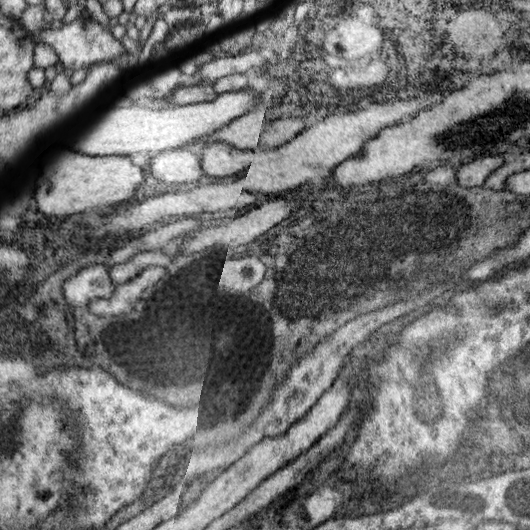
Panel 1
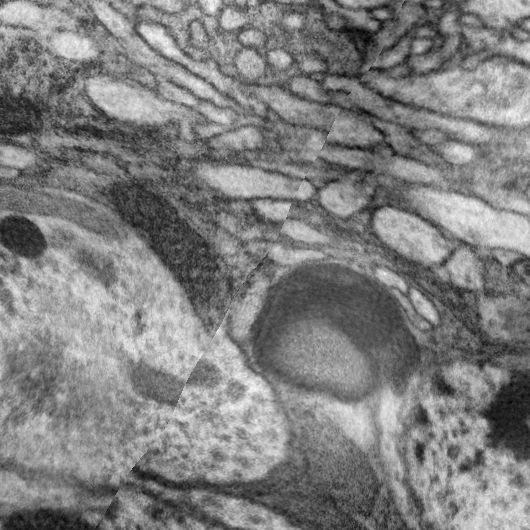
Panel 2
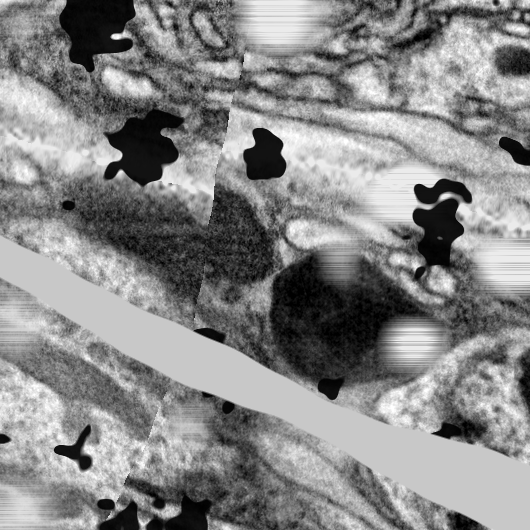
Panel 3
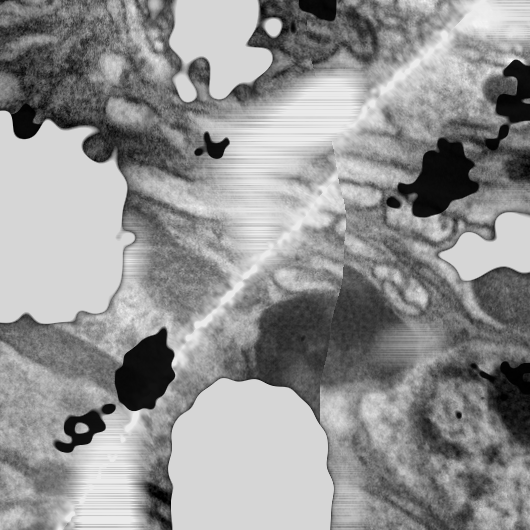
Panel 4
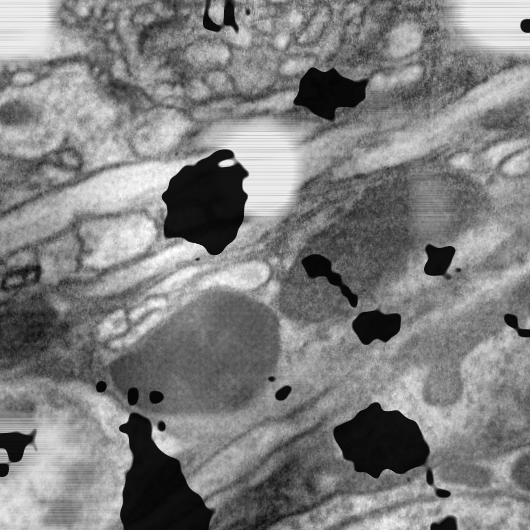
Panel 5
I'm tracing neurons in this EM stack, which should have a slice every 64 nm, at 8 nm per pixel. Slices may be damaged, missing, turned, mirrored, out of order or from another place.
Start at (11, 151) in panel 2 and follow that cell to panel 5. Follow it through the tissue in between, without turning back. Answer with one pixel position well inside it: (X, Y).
(464, 161)

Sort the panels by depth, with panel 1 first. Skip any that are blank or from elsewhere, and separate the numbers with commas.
1, 5, 3, 4, 2

